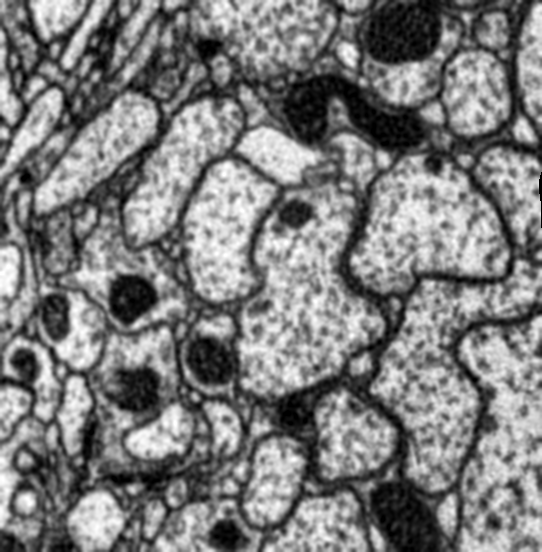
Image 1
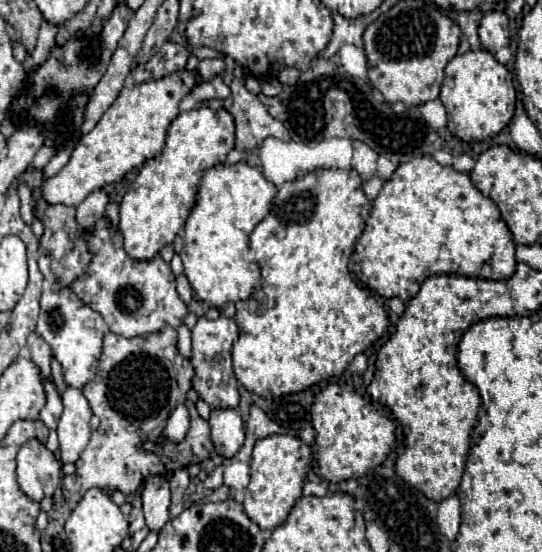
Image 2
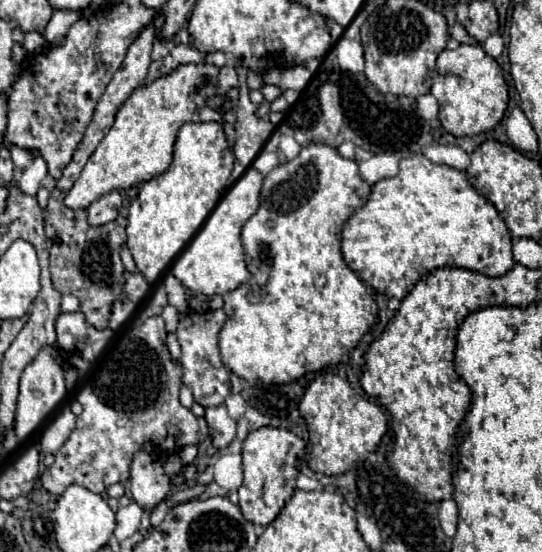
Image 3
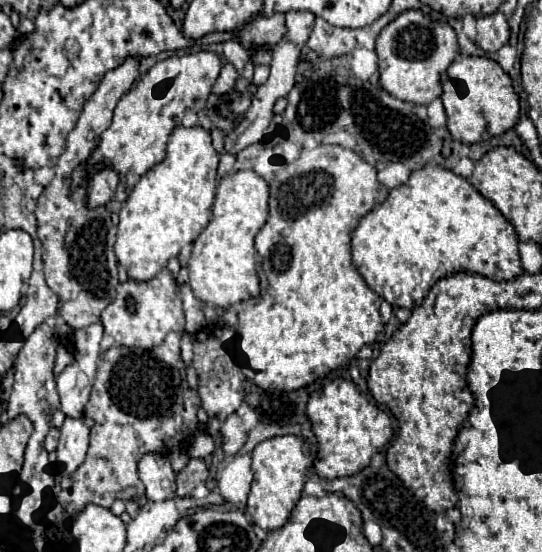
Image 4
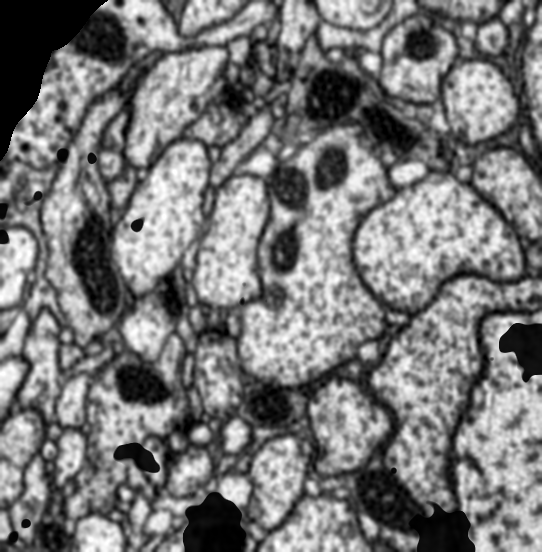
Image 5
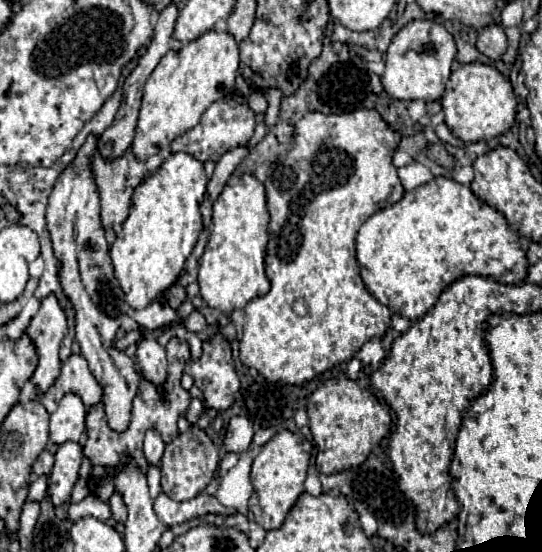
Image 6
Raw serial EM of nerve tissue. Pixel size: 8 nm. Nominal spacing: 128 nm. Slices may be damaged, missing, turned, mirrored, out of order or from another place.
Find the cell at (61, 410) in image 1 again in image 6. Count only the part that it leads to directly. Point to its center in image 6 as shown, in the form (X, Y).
(64, 475)

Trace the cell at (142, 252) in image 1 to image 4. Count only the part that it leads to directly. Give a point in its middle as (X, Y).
(142, 316)

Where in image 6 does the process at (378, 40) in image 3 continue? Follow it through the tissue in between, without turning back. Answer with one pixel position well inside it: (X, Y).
(419, 61)

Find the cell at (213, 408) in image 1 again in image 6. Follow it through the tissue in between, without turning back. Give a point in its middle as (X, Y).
(239, 431)

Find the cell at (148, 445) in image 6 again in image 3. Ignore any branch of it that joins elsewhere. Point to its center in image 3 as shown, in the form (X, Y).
(150, 482)

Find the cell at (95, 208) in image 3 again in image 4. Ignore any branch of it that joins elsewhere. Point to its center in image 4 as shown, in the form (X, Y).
(104, 185)

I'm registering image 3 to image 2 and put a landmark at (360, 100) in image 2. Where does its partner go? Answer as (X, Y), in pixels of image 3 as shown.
(352, 93)

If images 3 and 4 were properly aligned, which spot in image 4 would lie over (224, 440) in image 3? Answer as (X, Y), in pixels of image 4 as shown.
(233, 448)

